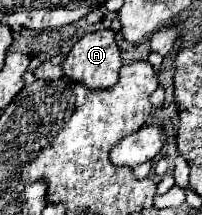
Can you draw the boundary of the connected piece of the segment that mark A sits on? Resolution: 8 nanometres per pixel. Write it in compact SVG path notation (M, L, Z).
M111 29L87 33L63 61L63 75L87 89L107 89L119 79L119 47Z

